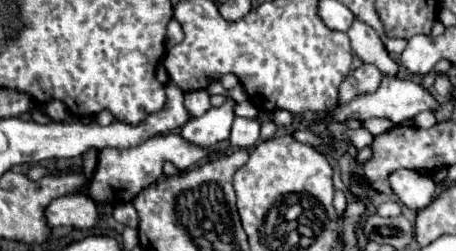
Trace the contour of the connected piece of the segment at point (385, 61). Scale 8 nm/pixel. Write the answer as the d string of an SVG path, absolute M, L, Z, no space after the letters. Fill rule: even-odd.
M355 19L351 27L347 29L347 35L351 39L353 51L359 55L363 63L373 63L377 65L383 75L395 75L397 73L397 63L387 55L383 41L379 35L361 19Z

